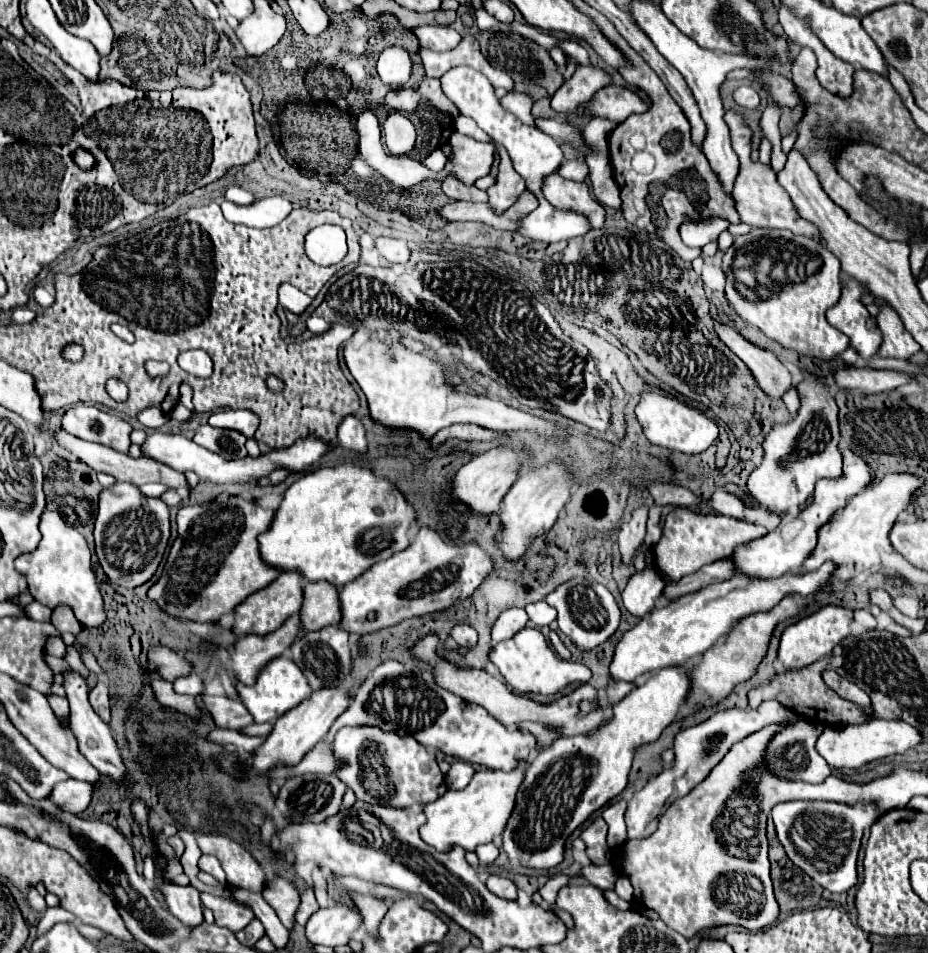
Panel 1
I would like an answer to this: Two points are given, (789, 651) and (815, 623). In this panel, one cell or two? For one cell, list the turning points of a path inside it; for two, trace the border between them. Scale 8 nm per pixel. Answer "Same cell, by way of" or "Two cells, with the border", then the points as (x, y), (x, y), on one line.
Same cell, by way of (800, 636)

